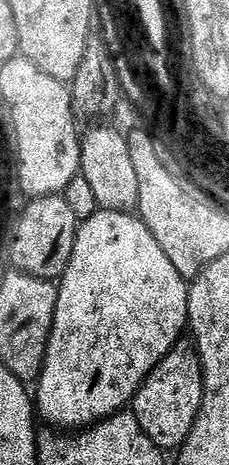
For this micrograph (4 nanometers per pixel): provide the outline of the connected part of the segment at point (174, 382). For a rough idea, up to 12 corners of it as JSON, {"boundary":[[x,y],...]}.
{"boundary":[[165,362],[135,412],[161,449],[188,442],[202,398],[191,365]]}

